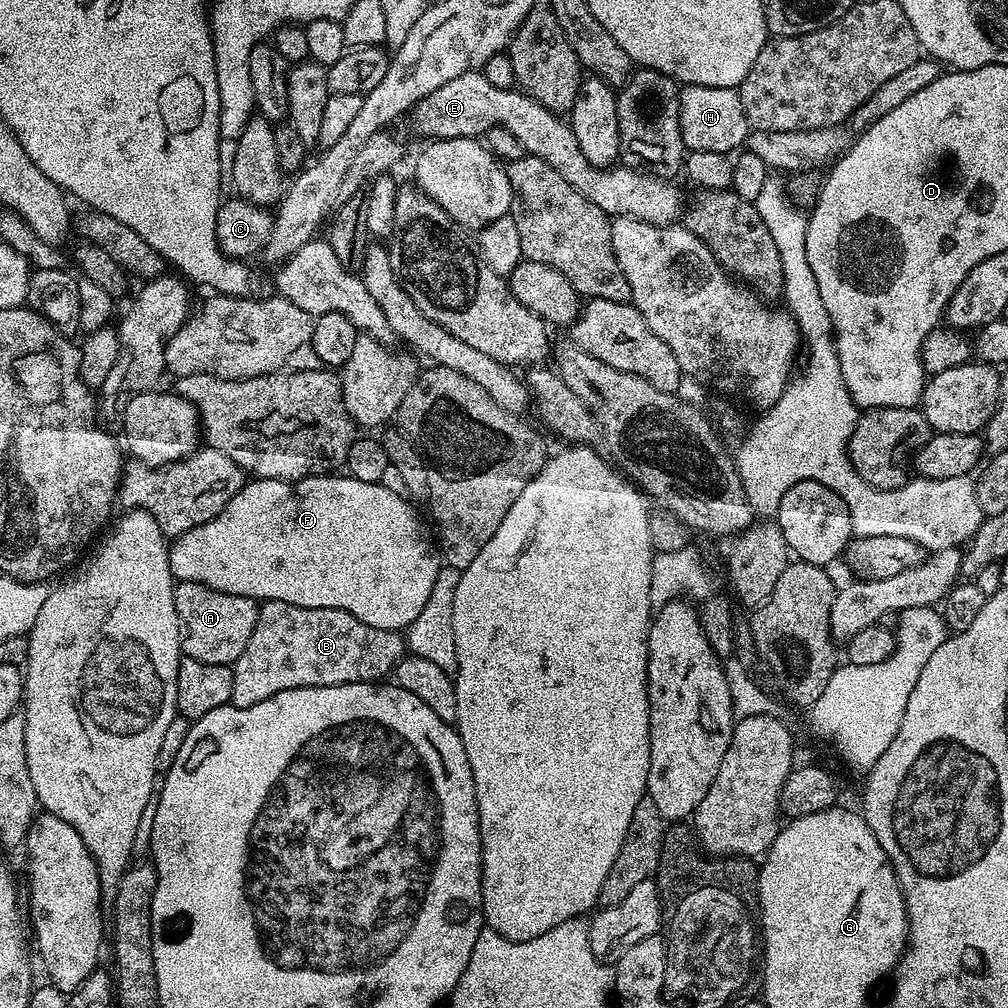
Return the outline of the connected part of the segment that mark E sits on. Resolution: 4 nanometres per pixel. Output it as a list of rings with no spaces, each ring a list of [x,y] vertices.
[[[480,70],[450,78],[446,86],[438,86],[438,90],[426,94],[414,105],[410,118],[412,128],[418,135],[438,140],[459,136],[480,138],[491,128],[510,130],[510,134],[522,142],[527,155],[542,158],[542,162],[554,166],[554,170],[562,174],[562,178],[566,178],[574,190],[590,198],[590,202],[594,202],[594,206],[601,208],[610,218],[634,216],[651,224],[675,224],[686,208],[686,200],[684,204],[671,179],[653,176],[651,172],[639,168],[595,168],[586,162],[586,154],[582,154],[582,146],[578,146],[578,138],[567,119],[546,110],[546,106],[525,92],[516,88],[499,88],[486,82]]]

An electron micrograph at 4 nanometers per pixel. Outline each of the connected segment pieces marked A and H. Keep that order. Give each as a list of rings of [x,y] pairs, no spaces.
[[[179,581],[174,587],[174,606],[180,619],[180,651],[198,662],[235,664],[246,650],[260,613],[257,601],[245,596],[216,592],[194,582]]]
[[[683,85],[680,89],[678,122],[682,130],[682,142],[688,152],[714,150],[732,154],[743,149],[748,143],[750,121],[736,88]]]

